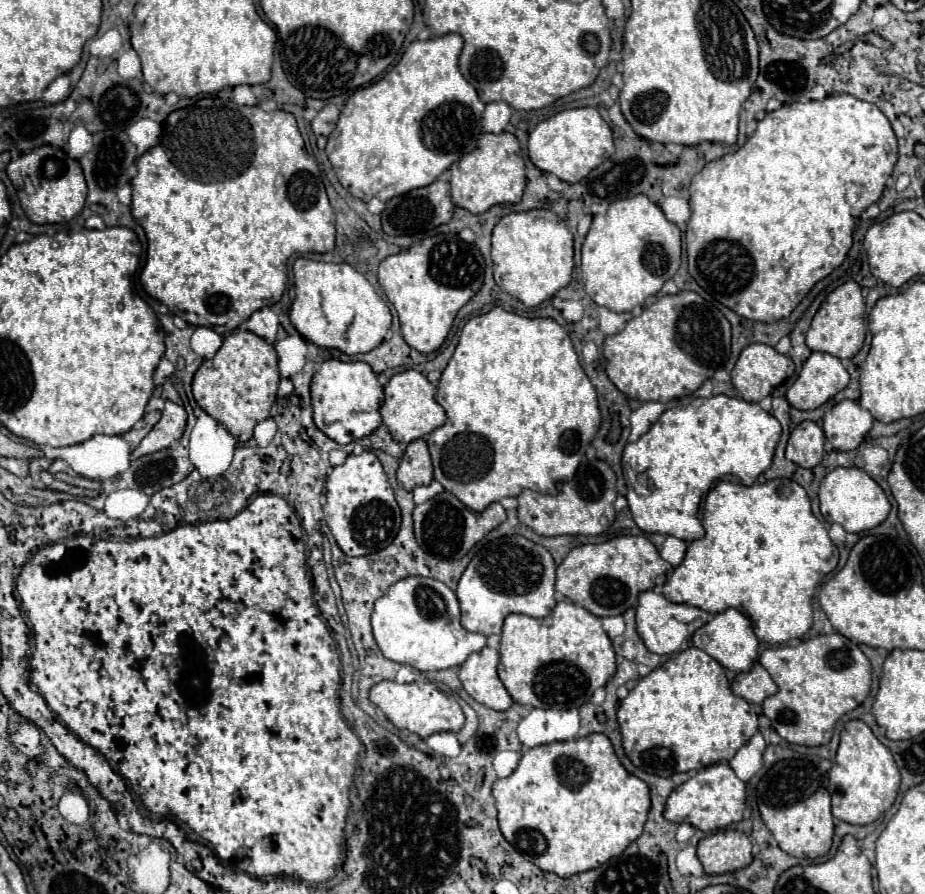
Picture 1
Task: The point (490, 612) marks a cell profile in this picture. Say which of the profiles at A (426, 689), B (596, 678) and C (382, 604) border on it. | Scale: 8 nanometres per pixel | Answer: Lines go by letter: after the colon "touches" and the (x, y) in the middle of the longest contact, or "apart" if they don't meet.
A: apart
B: touches (527, 615)
C: touches (460, 616)

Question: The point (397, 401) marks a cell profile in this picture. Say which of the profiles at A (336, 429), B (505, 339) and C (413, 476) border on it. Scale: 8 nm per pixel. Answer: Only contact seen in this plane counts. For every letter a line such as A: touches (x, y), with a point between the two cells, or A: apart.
A: touches (381, 406)
B: touches (443, 410)
C: touches (413, 440)

